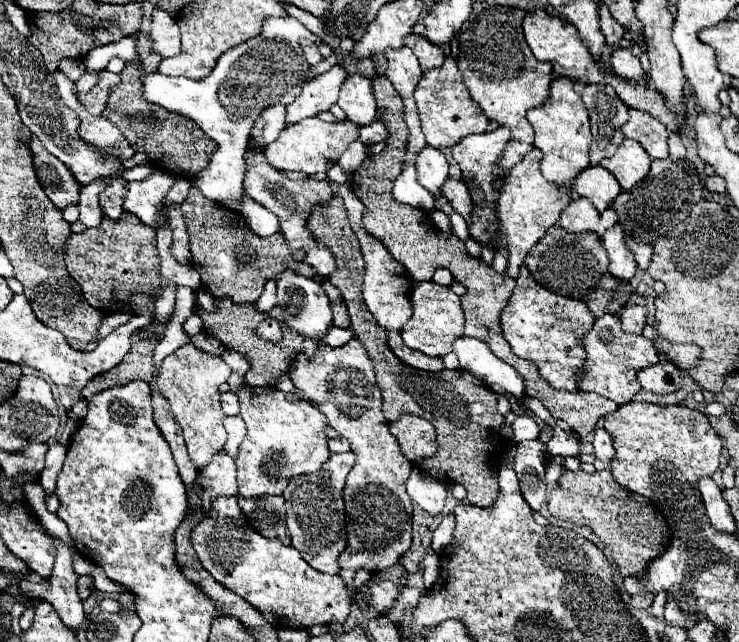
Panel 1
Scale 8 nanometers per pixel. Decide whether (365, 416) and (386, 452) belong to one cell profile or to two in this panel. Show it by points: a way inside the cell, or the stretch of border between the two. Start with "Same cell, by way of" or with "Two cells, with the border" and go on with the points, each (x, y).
Same cell, by way of (372, 438)

